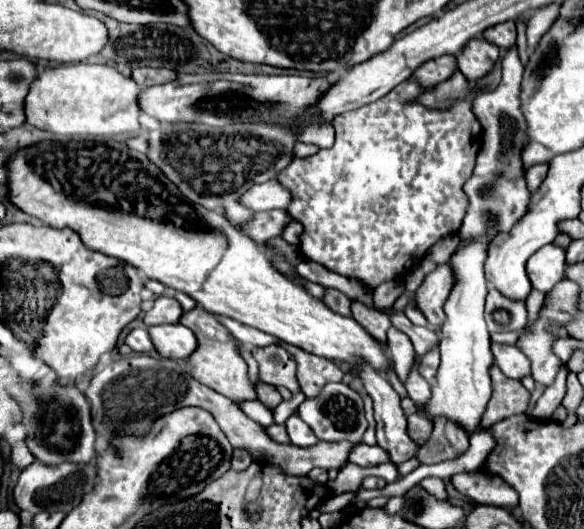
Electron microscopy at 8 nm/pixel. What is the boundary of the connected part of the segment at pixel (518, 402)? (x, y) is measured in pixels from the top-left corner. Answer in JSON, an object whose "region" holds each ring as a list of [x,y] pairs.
{"region":[[[495,365],[491,369],[491,379],[493,379],[493,397],[483,415],[483,427],[491,427],[507,417],[525,413],[531,397],[531,393],[521,385],[521,381],[505,377]]]}

